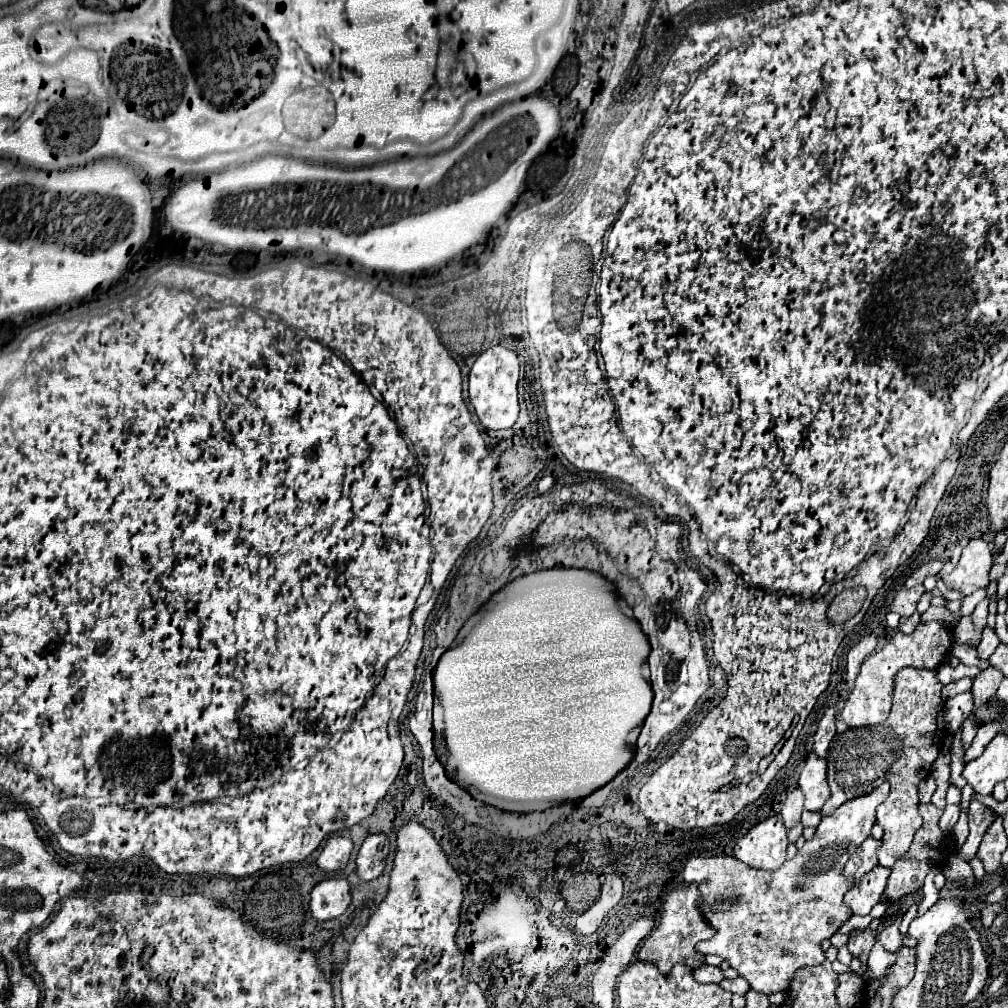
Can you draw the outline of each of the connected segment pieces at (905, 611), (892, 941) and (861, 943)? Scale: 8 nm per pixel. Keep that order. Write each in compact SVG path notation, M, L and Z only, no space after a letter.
M914 586L912 590L908 588L900 588L894 602L892 602L892 612L900 614L900 616L912 616L914 610L916 610L916 604L920 600L920 596L924 594L924 586Z
M898 916L890 926L886 926L882 932L880 932L880 944L888 950L888 952L896 952L900 946L902 946L902 932L900 932L900 922L902 922L902 916Z
M864 928L864 930L852 930L848 934L848 944L846 948L850 950L850 954L862 954L860 958L866 962L868 958L868 952L872 950L874 946L874 932L870 928Z

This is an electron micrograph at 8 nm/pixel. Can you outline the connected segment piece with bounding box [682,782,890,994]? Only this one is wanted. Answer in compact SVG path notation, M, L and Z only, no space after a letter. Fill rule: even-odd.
M882 782L870 794L856 796L844 802L834 814L824 816L820 826L816 828L814 838L810 838L792 860L786 860L778 870L764 872L746 866L734 856L696 856L690 858L684 866L684 880L696 882L702 892L702 912L706 920L716 928L716 934L710 940L696 944L700 954L718 954L730 962L732 968L738 970L750 982L750 988L762 994L774 994L780 990L788 990L788 978L792 978L794 970L804 964L820 964L824 954L820 950L820 942L830 938L842 922L850 918L850 910L844 906L844 894L854 886L852 878L842 876L842 868L850 854L870 836L870 830L876 822L876 808L884 802L890 792L890 784Z

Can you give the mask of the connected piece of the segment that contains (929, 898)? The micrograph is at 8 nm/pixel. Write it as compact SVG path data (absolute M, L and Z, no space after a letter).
M942 865L935 867L930 870L930 872L925 877L922 892L923 898L918 906L918 914L917 916L922 916L922 914L926 913L939 899L940 891L935 888L934 885L934 877L942 872Z

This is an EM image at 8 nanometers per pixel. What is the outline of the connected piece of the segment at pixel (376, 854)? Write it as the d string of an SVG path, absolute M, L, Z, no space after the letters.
M372 834L364 840L356 856L356 874L362 880L374 880L384 870L388 856L388 838L384 834Z

